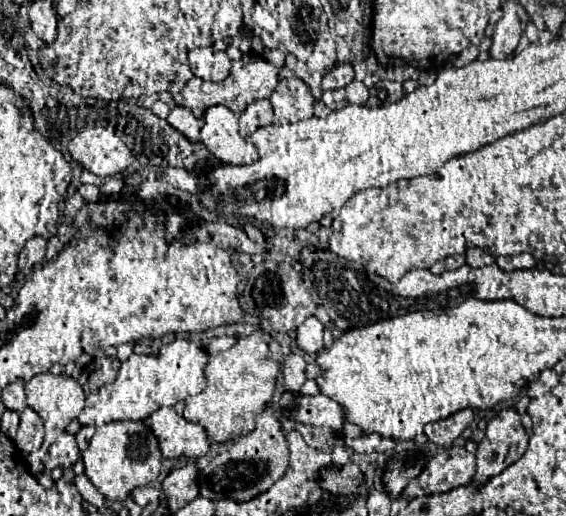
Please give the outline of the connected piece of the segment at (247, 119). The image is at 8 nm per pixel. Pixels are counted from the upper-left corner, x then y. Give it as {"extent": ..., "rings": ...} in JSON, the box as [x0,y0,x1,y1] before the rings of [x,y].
{"extent":[240,100,272,140],"rings":[[[254,100],[242,114],[240,114],[240,136],[244,140],[250,140],[252,132],[260,126],[272,124],[272,106],[268,100]]]}

